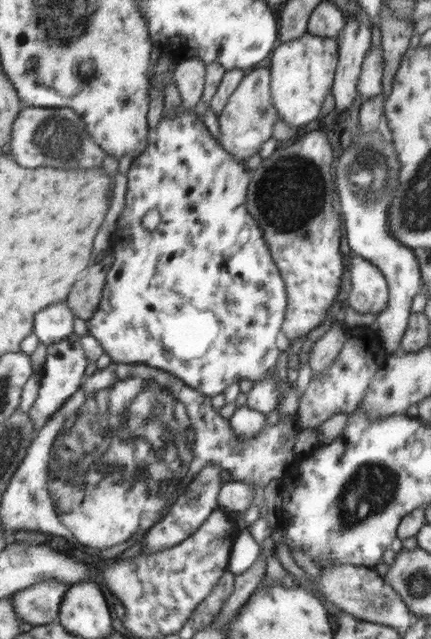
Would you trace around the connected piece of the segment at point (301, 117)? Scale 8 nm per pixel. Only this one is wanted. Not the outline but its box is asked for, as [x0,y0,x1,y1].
[271,33,337,128]

